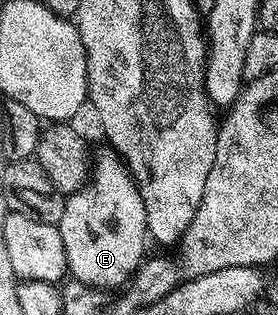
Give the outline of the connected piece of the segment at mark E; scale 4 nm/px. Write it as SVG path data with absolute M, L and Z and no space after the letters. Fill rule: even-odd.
M106 151L98 161L96 158L92 181L65 197L59 228L72 280L81 281L94 291L117 291L136 273L146 256L147 215L139 187L116 153Z

